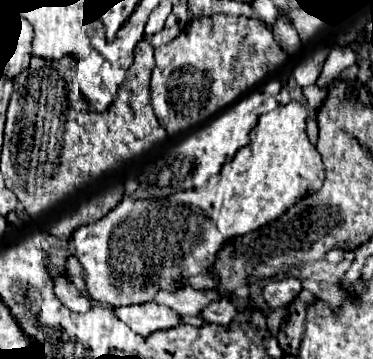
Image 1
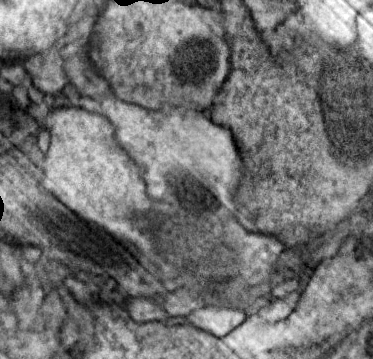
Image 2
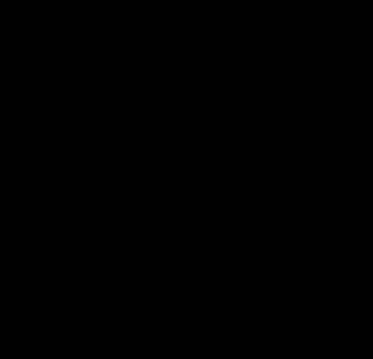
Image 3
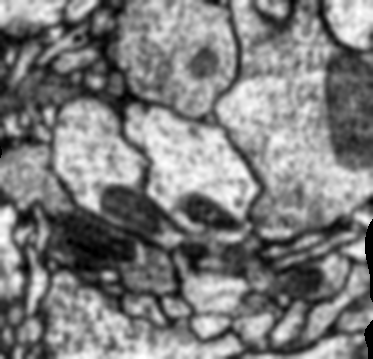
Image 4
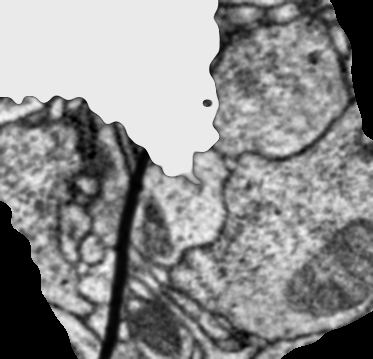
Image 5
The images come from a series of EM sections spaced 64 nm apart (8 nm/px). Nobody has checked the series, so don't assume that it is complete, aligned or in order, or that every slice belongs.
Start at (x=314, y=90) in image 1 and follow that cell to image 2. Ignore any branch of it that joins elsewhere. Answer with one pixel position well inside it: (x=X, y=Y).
(x=36, y=113)

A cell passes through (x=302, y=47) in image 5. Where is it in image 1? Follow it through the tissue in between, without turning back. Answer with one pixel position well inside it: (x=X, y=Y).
(x=233, y=62)

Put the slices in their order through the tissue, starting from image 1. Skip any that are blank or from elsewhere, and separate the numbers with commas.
1, 2, 4, 5

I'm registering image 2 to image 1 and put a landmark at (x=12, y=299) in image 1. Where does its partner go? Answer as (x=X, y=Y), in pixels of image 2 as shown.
(x=346, y=337)

